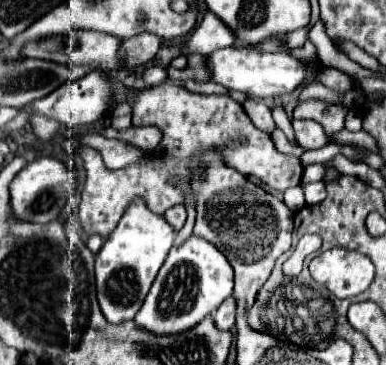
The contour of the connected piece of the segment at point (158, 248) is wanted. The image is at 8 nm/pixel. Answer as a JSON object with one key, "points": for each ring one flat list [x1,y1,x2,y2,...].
{"points":[[134,198,128,204,118,226,96,254,96,292,102,314,110,324,122,324,136,316,164,258,174,246,174,238,176,230,172,230,164,216,152,214,144,198]]}

